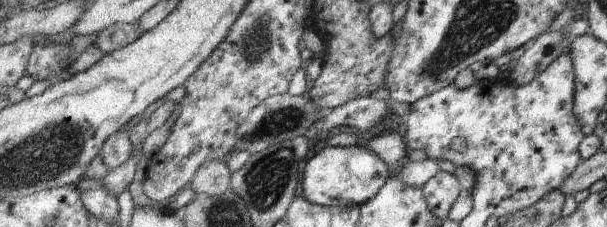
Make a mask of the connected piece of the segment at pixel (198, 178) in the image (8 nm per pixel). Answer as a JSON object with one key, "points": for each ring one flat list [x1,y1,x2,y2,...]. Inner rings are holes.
{"points":[[227,160,211,161,197,172,190,188,196,195,221,196,231,189,232,174]]}

